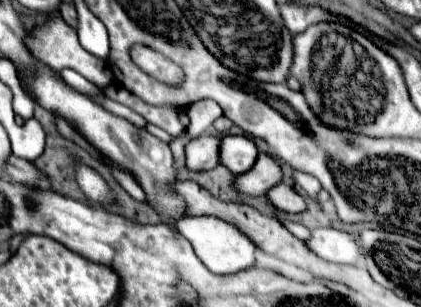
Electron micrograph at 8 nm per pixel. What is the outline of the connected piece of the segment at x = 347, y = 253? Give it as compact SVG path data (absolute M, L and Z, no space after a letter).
M312 229L306 247L324 261L356 265L362 261L362 249L358 239L338 229Z

